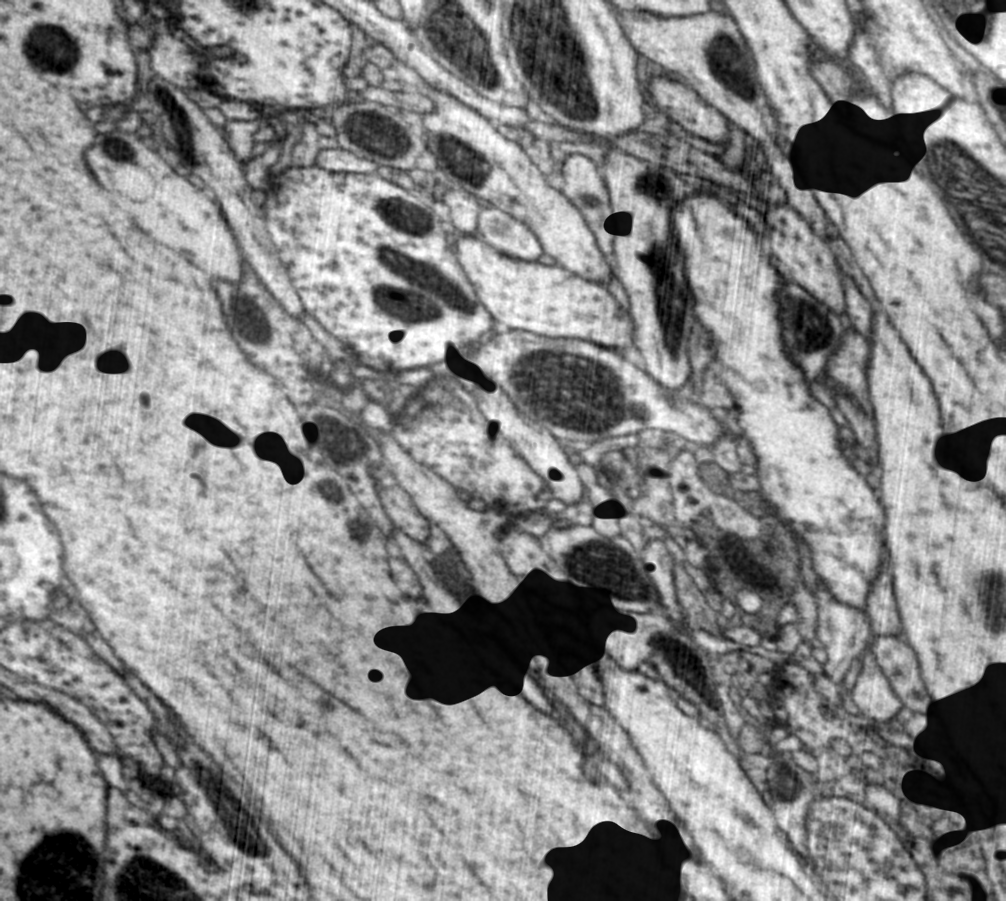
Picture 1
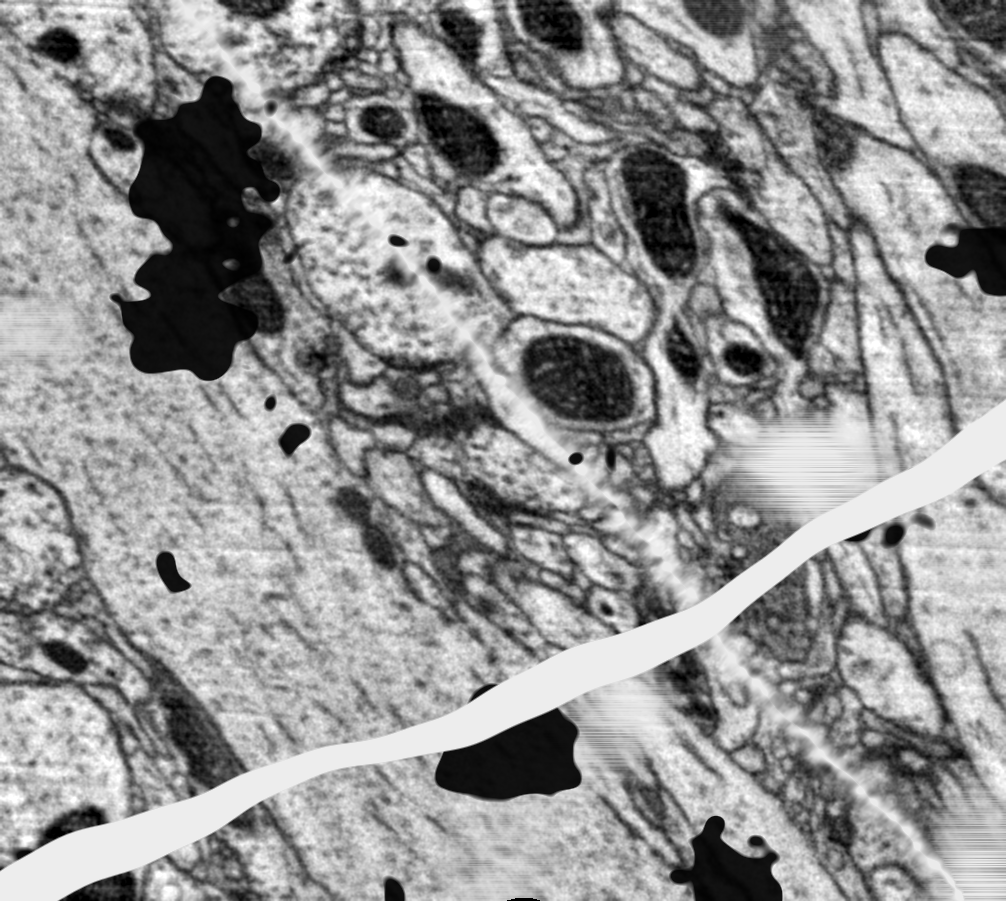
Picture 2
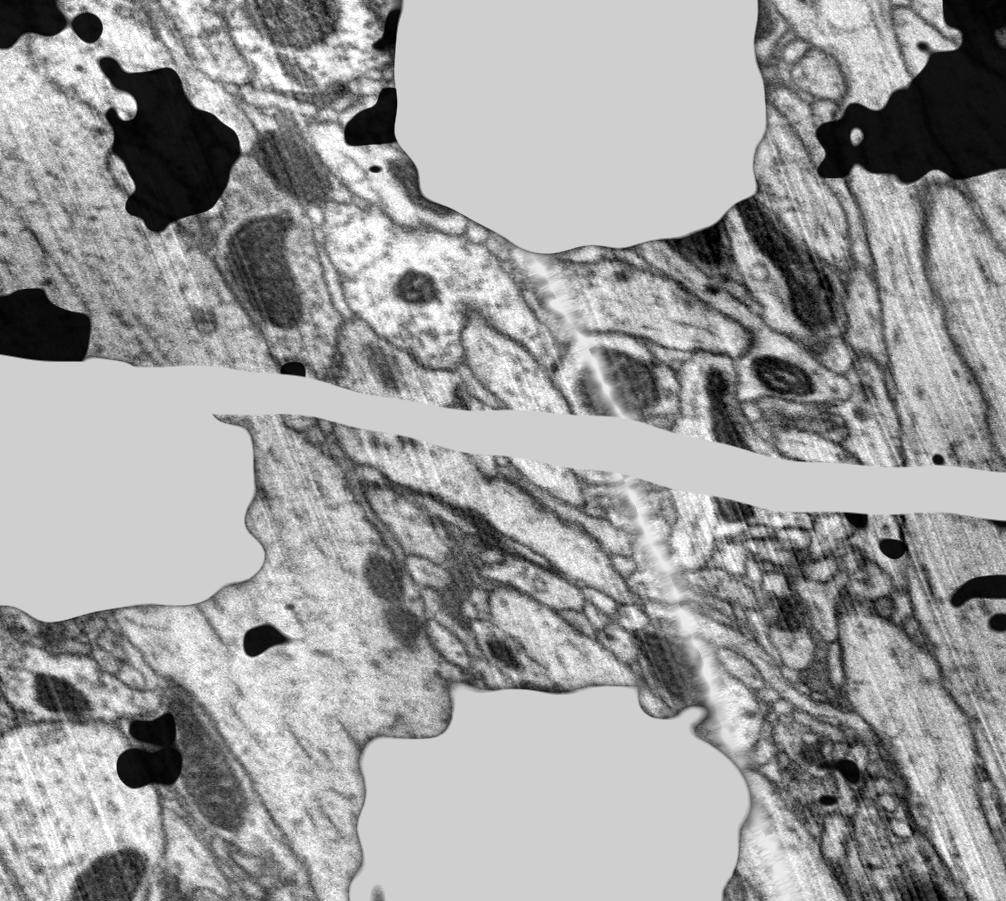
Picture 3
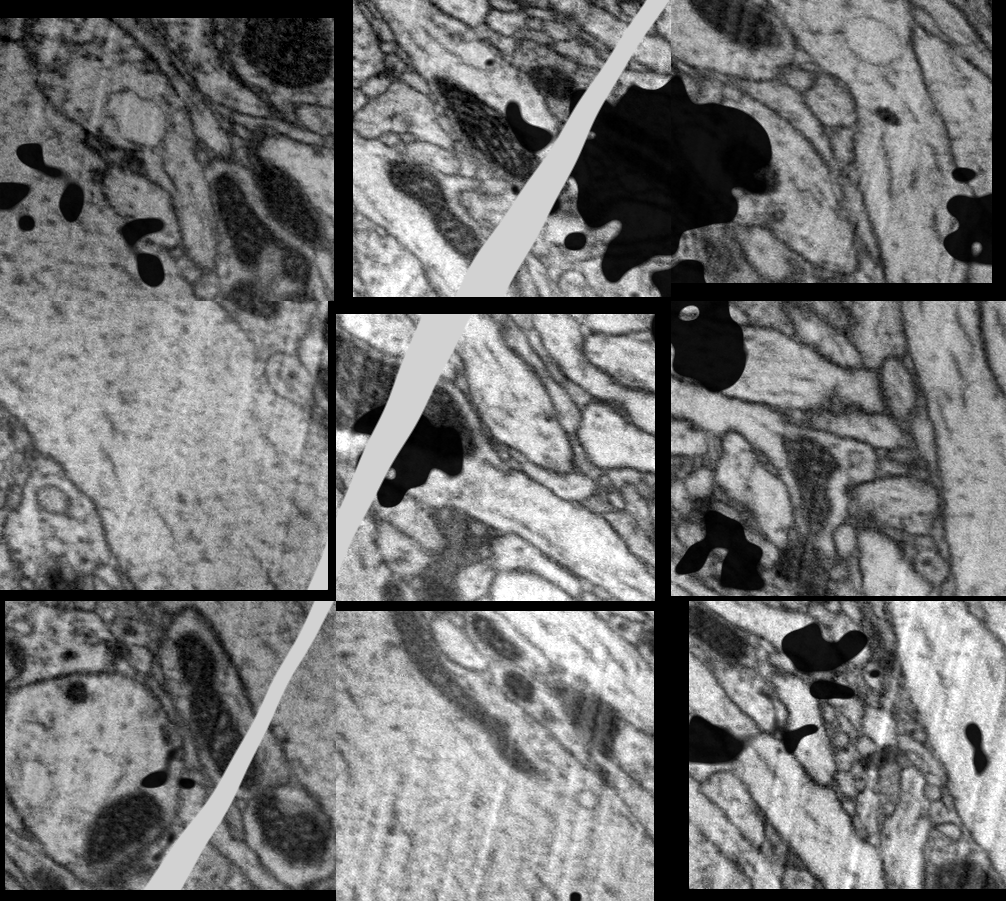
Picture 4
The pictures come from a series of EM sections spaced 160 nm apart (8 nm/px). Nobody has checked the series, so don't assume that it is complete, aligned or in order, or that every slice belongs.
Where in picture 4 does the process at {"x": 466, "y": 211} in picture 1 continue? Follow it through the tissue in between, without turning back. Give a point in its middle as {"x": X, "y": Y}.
{"x": 820, "y": 469}

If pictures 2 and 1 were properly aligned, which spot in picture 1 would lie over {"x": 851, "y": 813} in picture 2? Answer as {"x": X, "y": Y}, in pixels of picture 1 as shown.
{"x": 834, "y": 787}

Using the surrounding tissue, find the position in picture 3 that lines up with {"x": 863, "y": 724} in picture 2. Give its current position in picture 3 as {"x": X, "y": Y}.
{"x": 855, "y": 724}

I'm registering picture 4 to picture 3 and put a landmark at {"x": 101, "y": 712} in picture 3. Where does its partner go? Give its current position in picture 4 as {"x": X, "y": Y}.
{"x": 91, "y": 666}

